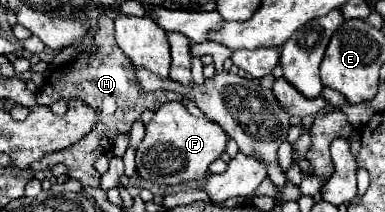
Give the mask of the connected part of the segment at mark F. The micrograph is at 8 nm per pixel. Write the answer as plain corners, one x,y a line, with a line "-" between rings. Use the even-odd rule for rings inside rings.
171,101
155,111
145,127
145,137
137,147
137,175
155,185
181,185
207,177
209,165
221,157
227,147
227,133
207,117
191,115
179,101

